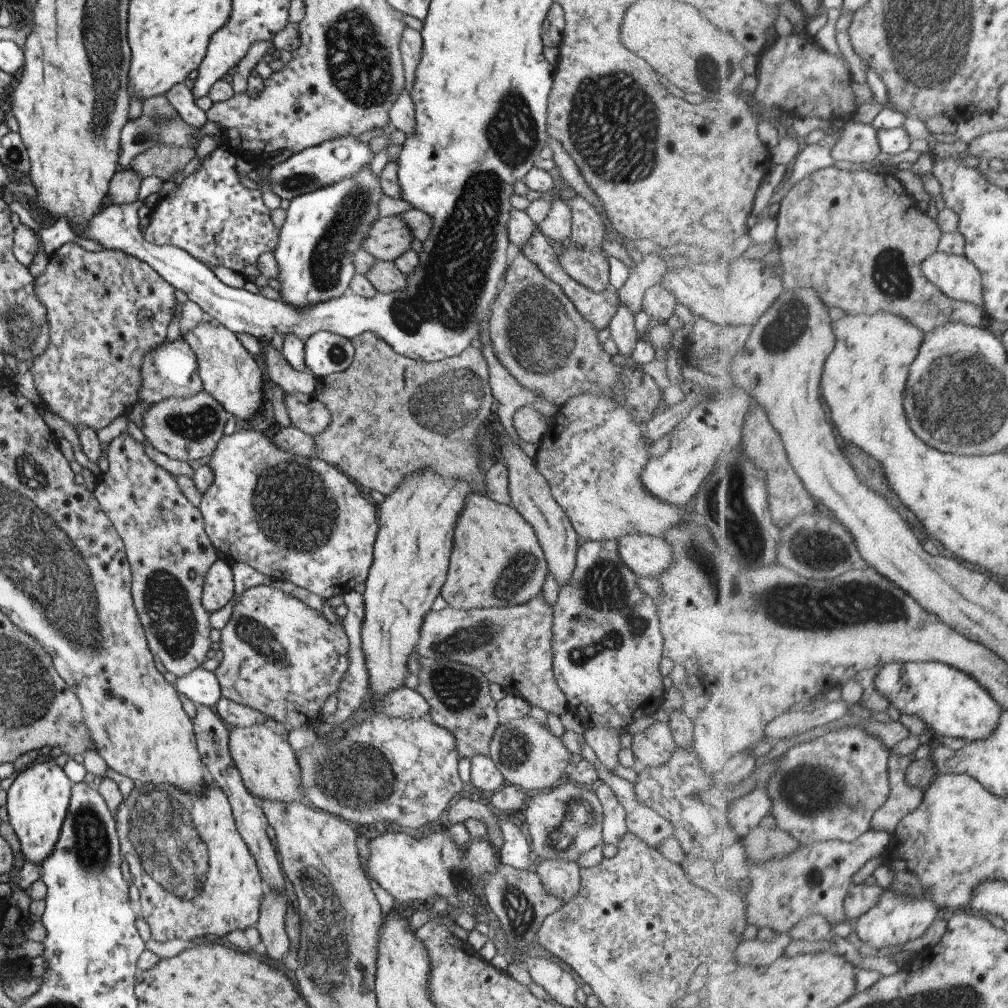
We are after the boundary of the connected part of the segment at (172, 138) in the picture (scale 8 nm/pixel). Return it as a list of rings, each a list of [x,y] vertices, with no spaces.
[[[140,114],[135,119],[127,119],[120,132],[119,167],[129,168],[137,155],[145,156],[145,152],[157,144],[193,149],[194,152],[201,139],[197,131],[179,115],[170,116],[168,119],[157,115]]]

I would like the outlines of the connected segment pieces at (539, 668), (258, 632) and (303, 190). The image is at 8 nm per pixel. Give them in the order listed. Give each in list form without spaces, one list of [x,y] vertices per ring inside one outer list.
[[[542,590],[539,591],[533,598],[530,598],[527,602],[505,605],[502,607],[491,607],[491,608],[476,608],[476,609],[454,609],[449,606],[441,609],[440,611],[429,611],[423,619],[420,626],[419,636],[417,644],[414,646],[414,651],[421,657],[427,657],[428,659],[439,659],[445,658],[456,663],[461,663],[462,665],[472,666],[483,673],[483,676],[488,680],[489,683],[495,683],[499,685],[506,693],[511,693],[512,695],[520,696],[525,699],[527,704],[534,704],[539,708],[545,710],[545,712],[552,712],[557,715],[566,712],[566,698],[563,692],[558,687],[556,683],[554,672],[552,671],[552,646],[551,646],[551,627],[552,627],[552,614],[553,609],[551,605],[548,605],[544,601],[544,596],[542,595]]]
[[[259,585],[249,588],[249,590],[246,590],[240,597],[237,597],[236,594],[233,594],[233,597],[236,598],[236,601],[234,607],[232,608],[230,619],[228,620],[228,623],[221,630],[219,630],[221,633],[221,639],[215,645],[215,648],[218,651],[220,663],[213,672],[215,673],[220,686],[221,697],[249,707],[251,710],[261,713],[265,718],[271,718],[280,722],[287,733],[290,730],[302,728],[306,725],[310,725],[312,727],[316,726],[320,722],[320,710],[323,706],[323,702],[325,702],[331,694],[334,695],[340,685],[343,675],[346,674],[347,667],[349,666],[349,643],[347,635],[345,634],[343,627],[340,625],[339,620],[336,624],[330,624],[323,617],[321,611],[310,608],[296,597],[269,585]]]
[[[337,137],[316,147],[303,149],[301,152],[293,153],[280,164],[270,167],[269,190],[285,200],[291,200],[296,196],[307,194],[323,185],[353,176],[362,164],[369,164],[373,154],[369,152],[368,143],[359,143],[356,137]]]

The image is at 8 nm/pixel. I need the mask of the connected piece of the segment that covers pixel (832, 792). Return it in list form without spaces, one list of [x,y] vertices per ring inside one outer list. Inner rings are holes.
[[[841,727],[838,731],[819,731],[816,739],[790,748],[779,758],[780,769],[766,786],[774,800],[772,816],[777,828],[792,834],[803,845],[840,840],[848,843],[862,838],[872,828],[874,814],[887,802],[889,784],[889,748],[877,736],[869,736],[859,727]]]

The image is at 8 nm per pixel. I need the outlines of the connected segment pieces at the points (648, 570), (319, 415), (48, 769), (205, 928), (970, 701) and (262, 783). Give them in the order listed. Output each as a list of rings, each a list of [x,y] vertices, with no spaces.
[[[630,534],[620,538],[617,552],[623,564],[637,577],[655,578],[672,563],[672,546],[663,538]]]
[[[289,393],[284,396],[284,405],[290,426],[305,434],[313,436],[325,431],[330,426],[328,408],[312,394]]]
[[[53,760],[33,764],[18,772],[6,790],[6,813],[25,861],[40,866],[54,847],[61,823],[67,814],[72,783]]]
[[[207,780],[205,782],[204,791],[200,795],[192,795],[191,793],[182,791],[173,785],[167,783],[153,784],[136,782],[131,789],[129,795],[118,804],[114,813],[114,821],[116,824],[116,833],[120,844],[120,858],[127,862],[127,870],[130,872],[130,880],[134,882],[135,888],[139,893],[139,917],[149,927],[150,938],[155,942],[165,942],[171,938],[180,938],[181,940],[198,940],[202,939],[205,934],[224,937],[231,930],[242,930],[255,926],[258,919],[258,910],[262,895],[265,893],[263,882],[260,878],[260,872],[255,864],[254,858],[248,851],[246,844],[241,840],[239,833],[234,825],[230,802],[227,800],[220,788]]]
[[[937,661],[924,663],[890,662],[875,676],[876,690],[899,710],[913,714],[929,724],[934,734],[970,741],[994,733],[1005,711],[1002,705],[970,673]]]
[[[257,723],[232,727],[228,732],[228,751],[245,788],[257,799],[293,803],[301,800],[300,768],[295,752],[285,737]]]

